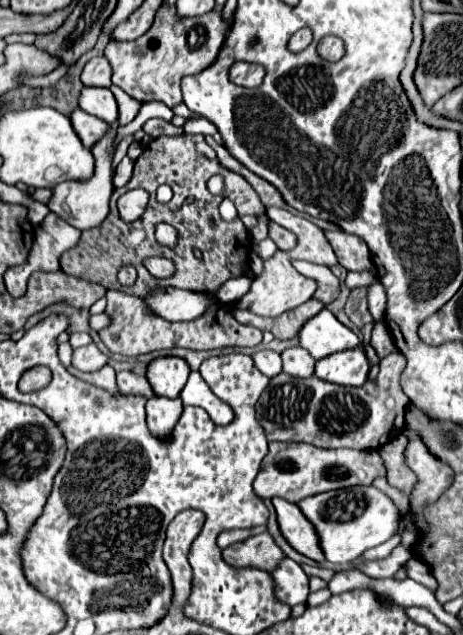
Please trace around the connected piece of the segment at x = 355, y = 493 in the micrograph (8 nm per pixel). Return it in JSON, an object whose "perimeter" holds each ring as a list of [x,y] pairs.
{"perimeter":[[[352,486],[308,496],[298,502],[302,514],[312,522],[320,538],[320,548],[328,562],[348,564],[366,550],[386,542],[398,528],[398,508],[374,486]]]}

